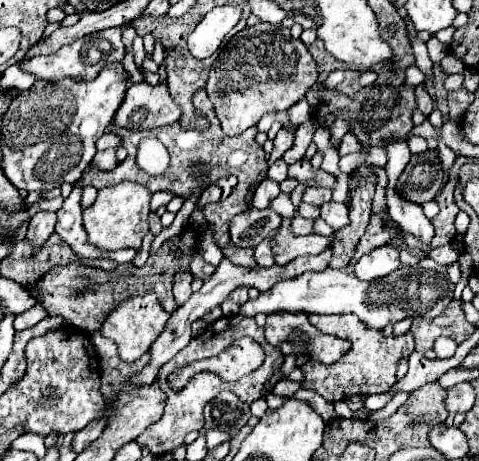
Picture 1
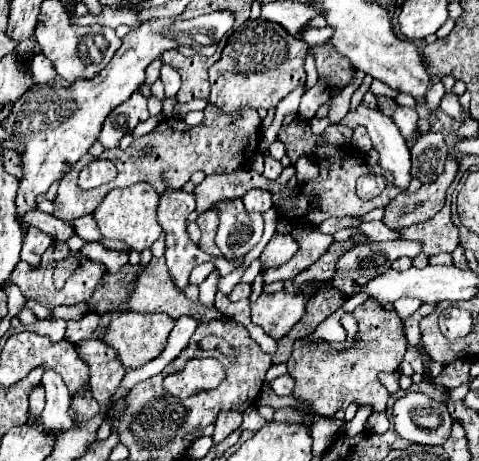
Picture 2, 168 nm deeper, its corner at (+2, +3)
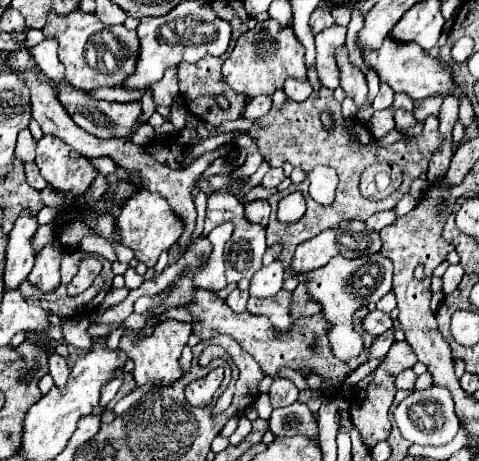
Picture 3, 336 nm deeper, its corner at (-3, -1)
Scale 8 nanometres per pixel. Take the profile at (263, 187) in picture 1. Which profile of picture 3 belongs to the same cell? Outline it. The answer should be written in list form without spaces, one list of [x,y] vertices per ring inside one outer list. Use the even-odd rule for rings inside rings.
[[[255,200],[255,202],[249,202],[245,206],[245,218],[251,222],[251,224],[259,224],[259,226],[267,226],[269,222],[269,204],[267,200]]]

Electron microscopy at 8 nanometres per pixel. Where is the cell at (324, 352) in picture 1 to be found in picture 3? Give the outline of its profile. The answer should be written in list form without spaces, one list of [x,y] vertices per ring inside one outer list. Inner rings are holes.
[[[281,290],[273,298],[251,296],[247,302],[247,312],[249,314],[265,314],[277,330],[287,330],[293,324],[291,316],[289,316],[289,306],[291,306],[291,292]]]

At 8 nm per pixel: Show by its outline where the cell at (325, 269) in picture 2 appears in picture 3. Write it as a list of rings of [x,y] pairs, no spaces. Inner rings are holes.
[[[303,282],[293,290],[293,302],[291,302],[291,318],[299,320],[303,316],[315,316],[319,314],[319,304],[313,300],[307,300],[307,290],[303,288]]]

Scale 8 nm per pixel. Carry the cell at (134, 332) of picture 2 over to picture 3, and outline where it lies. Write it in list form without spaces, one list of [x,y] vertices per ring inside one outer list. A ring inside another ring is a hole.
[[[167,320],[167,324],[159,324],[159,328],[155,328],[155,336],[151,336],[151,340],[139,340],[139,344],[127,344],[127,338],[121,338],[119,348],[127,348],[127,356],[131,356],[135,368],[133,368],[133,378],[137,382],[137,386],[143,384],[155,384],[155,386],[169,386],[173,382],[177,382],[185,372],[179,364],[181,352],[187,346],[187,340],[191,336],[191,324],[187,322],[177,322],[177,320]]]

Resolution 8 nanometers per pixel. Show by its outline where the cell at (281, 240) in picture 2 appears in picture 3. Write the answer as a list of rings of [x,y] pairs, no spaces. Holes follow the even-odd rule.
[[[275,260],[269,266],[263,266],[259,272],[255,272],[255,276],[251,278],[251,296],[259,296],[259,298],[269,298],[275,296],[281,288],[283,288],[283,264],[279,264],[279,260]]]

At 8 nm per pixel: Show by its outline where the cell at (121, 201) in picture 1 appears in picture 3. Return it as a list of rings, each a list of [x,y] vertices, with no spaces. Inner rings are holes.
[[[141,190],[141,192],[135,192],[123,204],[121,214],[117,216],[117,228],[123,238],[123,244],[135,252],[135,258],[139,262],[145,262],[149,268],[153,268],[159,256],[177,244],[183,232],[183,220],[171,210],[169,202],[161,194]]]

